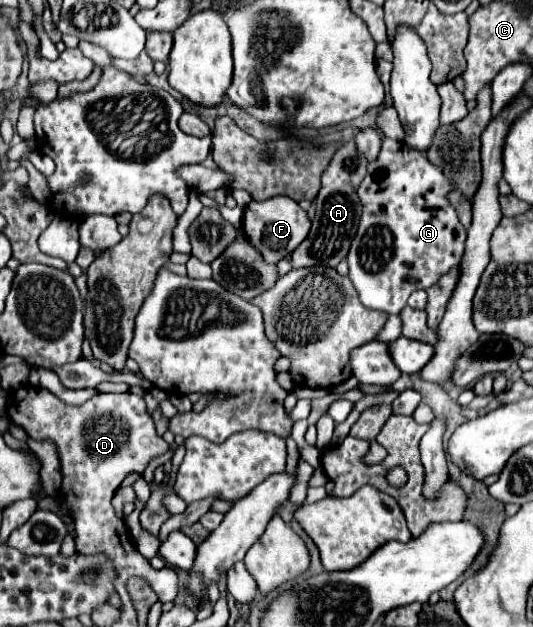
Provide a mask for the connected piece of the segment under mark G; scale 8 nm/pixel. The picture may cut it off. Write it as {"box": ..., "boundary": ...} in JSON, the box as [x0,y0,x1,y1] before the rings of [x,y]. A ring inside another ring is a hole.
{"box":[347,139,467,315],"boundary":[[[383,139],[381,153],[377,161],[369,163],[367,177],[359,187],[363,215],[359,221],[357,237],[353,239],[351,251],[347,255],[349,279],[353,281],[365,307],[383,311],[387,315],[397,315],[407,305],[407,297],[413,291],[433,287],[441,279],[441,275],[459,265],[467,235],[465,227],[459,223],[455,207],[447,199],[447,193],[451,193],[453,189],[453,181],[439,167],[431,165],[421,153],[405,149],[401,141]]]}

